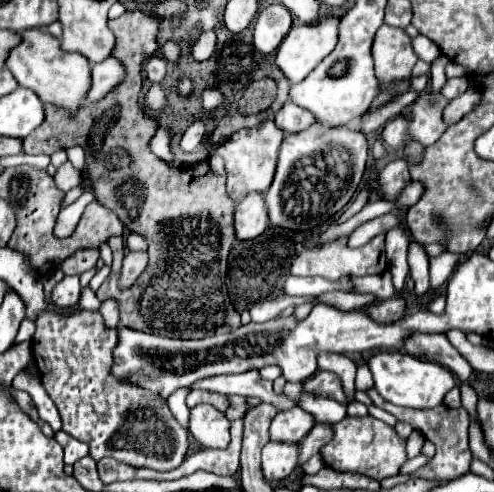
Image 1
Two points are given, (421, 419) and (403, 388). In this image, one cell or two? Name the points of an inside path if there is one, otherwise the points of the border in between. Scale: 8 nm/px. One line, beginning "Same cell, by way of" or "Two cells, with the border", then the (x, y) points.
Two cells, with the border (373, 387), (384, 400), (396, 406), (423, 410), (435, 408), (443, 402)

